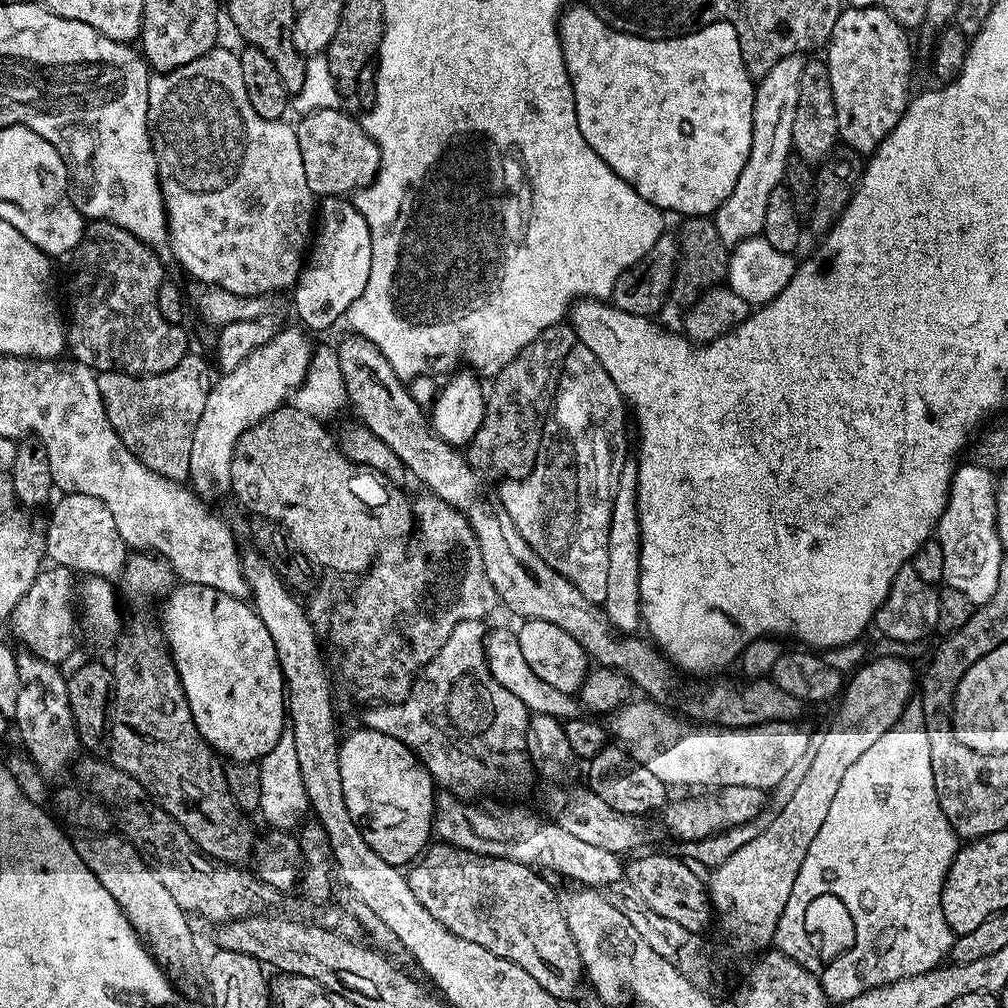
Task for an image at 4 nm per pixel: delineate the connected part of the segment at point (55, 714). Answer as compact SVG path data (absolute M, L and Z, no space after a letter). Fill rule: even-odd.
M27 650L17 651L16 661L18 662L18 682L20 683L18 686L18 706L14 717L16 732L20 735L20 740L24 743L24 748L28 751L29 758L36 763L37 770L46 779L56 780L59 776L66 775L67 772L69 775L82 745L74 726L74 714L70 710L68 681L65 673L60 673L61 669L57 665L46 662Z

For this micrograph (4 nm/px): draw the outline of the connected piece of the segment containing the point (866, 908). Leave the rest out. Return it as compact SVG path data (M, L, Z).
M902 718L896 723L895 728L890 729L886 734L882 734L882 738L878 738L878 742L874 742L874 746L870 746L870 750L866 750L866 754L862 754L862 758L858 758L858 762L854 762L854 766L850 766L850 770L846 770L846 778L842 778L842 786L838 786L838 795L834 798L834 802L830 802L830 811L826 814L826 822L822 822L822 830L818 830L818 834L814 838L814 842L810 842L810 850L806 850L806 858L802 862L802 870L798 870L798 878L794 878L794 890L790 890L790 898L786 901L786 910L782 910L782 918L778 918L778 926L776 927L776 938L774 941L775 947L783 952L794 962L798 963L820 981L822 990L828 995L829 1001L843 1002L854 998L870 990L871 988L881 988L884 984L890 984L895 980L902 980L907 976L917 976L923 972L928 972L932 968L937 967L941 963L940 960L949 955L952 950L952 942L954 933L952 927L946 922L946 918L942 914L942 902L940 895L944 889L944 880L948 877L950 866L954 862L958 851L958 837L955 830L950 826L950 822L944 814L942 814L942 806L938 806L938 794L934 790L934 770L928 761L928 735L919 719L908 720L909 718Z

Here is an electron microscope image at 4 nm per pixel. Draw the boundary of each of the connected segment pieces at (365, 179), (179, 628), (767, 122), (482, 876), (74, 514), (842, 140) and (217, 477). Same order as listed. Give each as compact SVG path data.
M339 107L319 108L316 112L305 112L299 117L300 124L295 125L298 138L298 150L302 150L302 167L306 169L306 182L310 186L313 197L344 196L364 189L372 183L380 167L380 151L374 141L364 132L364 125L346 113L340 112Z
M181 583L164 597L162 607L164 643L172 653L198 734L202 734L204 741L221 757L229 756L229 761L259 762L274 749L279 736L286 730L284 675L276 661L270 630L262 626L262 618L258 618L251 603L201 584Z
M803 55L787 56L774 66L765 76L759 77L754 98L754 118L752 119L752 141L750 142L750 158L746 158L746 166L742 166L742 174L738 174L738 182L730 198L714 214L718 238L725 246L735 246L751 236L761 235L766 222L766 202L770 202L770 194L781 187L784 171L788 165L788 157L793 155L792 131L794 130L794 110L798 110L798 81L802 78L802 70L806 63Z
M436 842L411 868L412 872L407 873L407 878L414 898L418 898L418 902L422 902L422 906L442 926L446 926L446 930L455 936L473 940L478 946L490 950L490 954L498 954L498 958L506 958L522 966L522 970L526 970L526 974L530 974L538 986L542 986L558 1001L568 1002L572 995L575 997L581 991L580 980L582 984L585 974L578 958L578 946L574 946L570 926L566 926L561 901L558 896L556 900L551 886L540 877L543 875L535 867L519 864L506 857L479 856L448 843Z
M70 492L59 497L56 509L52 512L52 517L46 524L46 556L53 565L70 568L73 573L81 574L85 577L102 576L105 578L119 577L124 568L124 561L130 555L130 549L124 543L122 534L118 534L118 526L114 526L114 517L110 515L110 510L98 498L90 498L86 494Z
M873 6L870 8L849 8L845 7L840 13L838 22L834 22L832 27L832 36L826 45L826 63L830 70L830 86L834 94L834 110L836 111L836 121L838 122L838 140L841 145L847 146L851 151L861 154L871 154L890 134L890 130L894 130L894 126L898 126L898 122L904 117L904 112L908 109L908 101L910 99L910 91L908 92L908 83L912 80L912 48L908 45L909 33L901 25L898 24L887 13L886 9L881 6Z
M296 327L277 331L265 345L258 346L234 370L223 373L221 380L209 387L206 407L202 418L198 418L198 426L194 426L190 446L190 484L197 493L205 494L211 488L227 493L231 489L230 462L238 438L281 407L306 378L314 344L308 341L309 333L303 327Z

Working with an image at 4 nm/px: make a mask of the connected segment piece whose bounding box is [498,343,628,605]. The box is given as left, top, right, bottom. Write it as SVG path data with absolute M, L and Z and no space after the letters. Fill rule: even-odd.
M576 343L560 371L556 398L540 436L536 465L529 476L505 479L498 497L539 558L574 582L591 604L603 605L606 598L610 518L628 448L624 408L626 401L610 374L602 370L602 362L586 346Z

